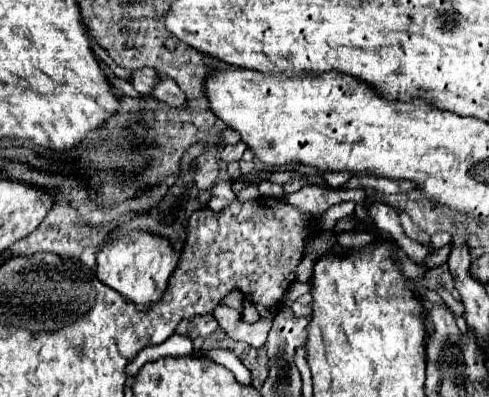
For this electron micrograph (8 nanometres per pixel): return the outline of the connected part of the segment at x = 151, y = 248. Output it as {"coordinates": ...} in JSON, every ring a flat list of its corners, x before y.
{"coordinates":[[129,230,127,234,117,234,99,250,97,278,135,306,151,306,165,292,167,280,173,274,177,260,179,254,165,236,153,234,149,230]]}

